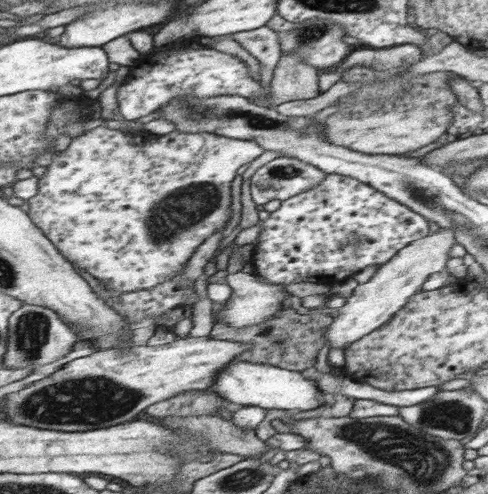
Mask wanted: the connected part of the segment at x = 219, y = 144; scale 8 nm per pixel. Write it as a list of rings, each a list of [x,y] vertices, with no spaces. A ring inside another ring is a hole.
[[[101,126],[89,130],[85,135],[74,138],[69,148],[61,153],[54,153],[51,159],[45,161],[47,172],[39,179],[39,193],[28,200],[29,213],[36,224],[60,247],[60,250],[76,264],[77,268],[84,268],[99,279],[107,290],[121,291],[121,293],[137,293],[137,291],[151,291],[161,284],[172,280],[180,271],[187,267],[187,263],[195,251],[211,239],[225,223],[231,219],[231,205],[233,205],[233,181],[239,177],[239,169],[253,163],[257,157],[266,152],[263,145],[255,140],[233,139],[215,133],[175,133],[165,134],[163,137],[145,137],[141,141],[137,135],[127,135],[123,130],[109,129]]]

